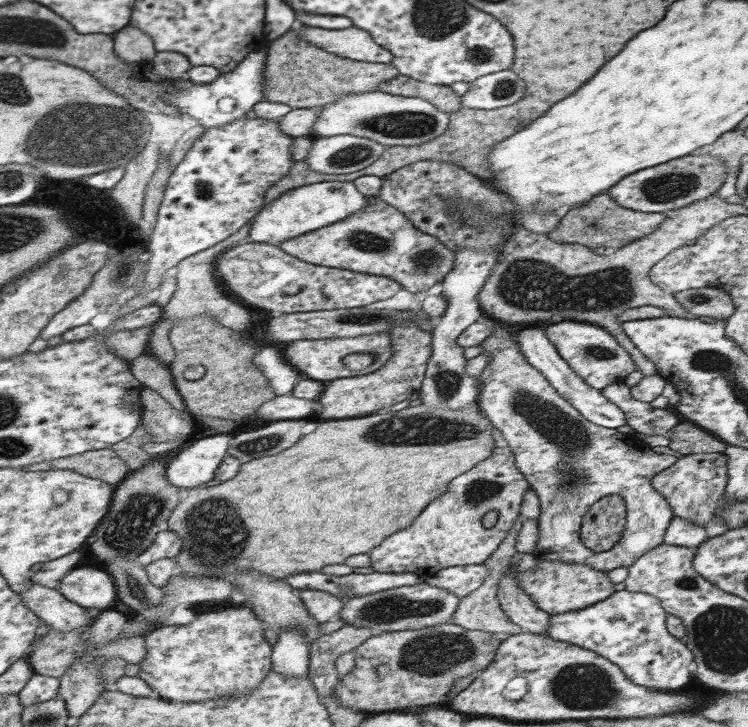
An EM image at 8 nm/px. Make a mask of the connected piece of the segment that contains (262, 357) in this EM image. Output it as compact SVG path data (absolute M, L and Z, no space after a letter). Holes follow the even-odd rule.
M268 344L253 356L253 365L269 381L275 394L287 394L299 380L299 374L281 354L283 344ZM281 348L281 350L279 350Z

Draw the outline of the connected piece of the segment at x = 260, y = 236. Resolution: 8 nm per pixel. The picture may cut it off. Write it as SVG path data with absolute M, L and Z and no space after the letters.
M329 181L306 184L282 192L271 202L265 202L261 210L249 220L248 235L251 242L267 243L278 246L287 239L322 229L330 224L337 223L357 211L362 210L367 204L367 196L360 193L352 181Z

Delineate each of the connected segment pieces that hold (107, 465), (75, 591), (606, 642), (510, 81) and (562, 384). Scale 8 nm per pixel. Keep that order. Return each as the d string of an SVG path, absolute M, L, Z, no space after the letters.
M112 448L91 450L83 454L45 460L33 466L22 466L25 471L48 471L67 469L88 477L95 477L107 481L109 484L118 485L130 472L130 466Z
M91 566L76 567L63 581L60 582L60 591L75 604L81 607L95 609L102 612L111 609L113 602L117 600L116 582L113 582L113 576L107 568L97 570Z
M623 589L614 592L609 598L595 603L591 607L582 608L581 611L549 615L546 631L547 637L552 640L591 649L591 652L606 657L607 660L622 669L622 672L635 684L657 691L680 691L694 683L692 678L694 660L691 651L684 646L682 640L667 633L664 625L666 615L654 596Z
M512 68L491 72L469 83L462 95L461 106L481 110L491 110L509 106L523 97L525 84Z
M531 325L516 333L518 348L522 355L526 357L526 360L538 369L538 371L546 377L549 383L564 398L570 401L570 404L574 405L574 407L578 409L588 421L608 429L616 429L619 428L619 426L626 424L626 418L623 411L620 408L617 408L612 402L609 402L609 400L600 393L599 389L591 388L591 385L588 385L586 381L574 371L574 369L570 368L570 365L558 355L558 352L551 344L551 341L546 336L544 330L540 327L534 327Z

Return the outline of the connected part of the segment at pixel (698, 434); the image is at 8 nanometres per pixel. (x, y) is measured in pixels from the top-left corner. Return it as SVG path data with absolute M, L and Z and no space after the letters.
M681 420L670 430L668 447L682 455L694 455L701 452L722 454L726 444L711 433L687 420Z

